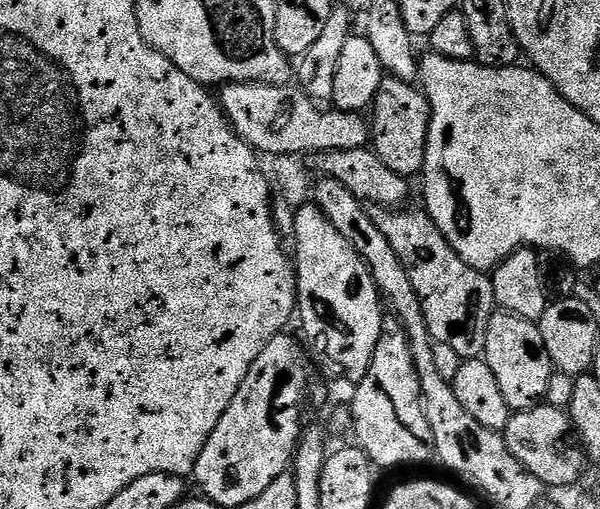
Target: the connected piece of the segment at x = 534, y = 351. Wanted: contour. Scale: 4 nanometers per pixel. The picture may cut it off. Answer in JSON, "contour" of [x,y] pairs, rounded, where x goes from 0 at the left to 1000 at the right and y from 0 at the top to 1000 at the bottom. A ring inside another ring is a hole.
{"contour":[[[822,617],[803,701],[830,747],[830,762],[837,762],[837,778],[843,778],[848,807],[882,806],[912,776],[923,721],[895,635],[855,617]]]}

